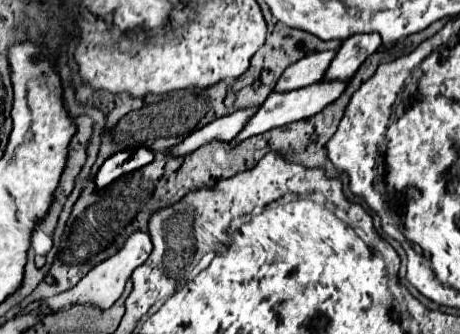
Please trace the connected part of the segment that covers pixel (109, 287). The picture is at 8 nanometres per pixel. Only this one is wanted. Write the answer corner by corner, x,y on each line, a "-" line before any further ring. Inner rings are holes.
137,230
137,232
133,232
133,234
127,238
125,246
123,246
115,256
107,258
105,262
101,262
101,264
97,264
93,270
89,270
89,274
87,274
75,288
71,288
69,292
61,292
61,294
57,294
57,296
53,296
53,298
41,300
41,302
33,302
33,304
27,306
21,314
31,312
33,308
37,308
37,306
41,306
41,304
49,304
51,308
69,308
69,306
73,306
73,304
97,304
99,308
109,308
109,306
113,306
115,300
123,294
125,282
129,280
129,276
133,274
133,270
149,258
151,250
153,250
153,242
151,242
149,232
147,232
147,230

